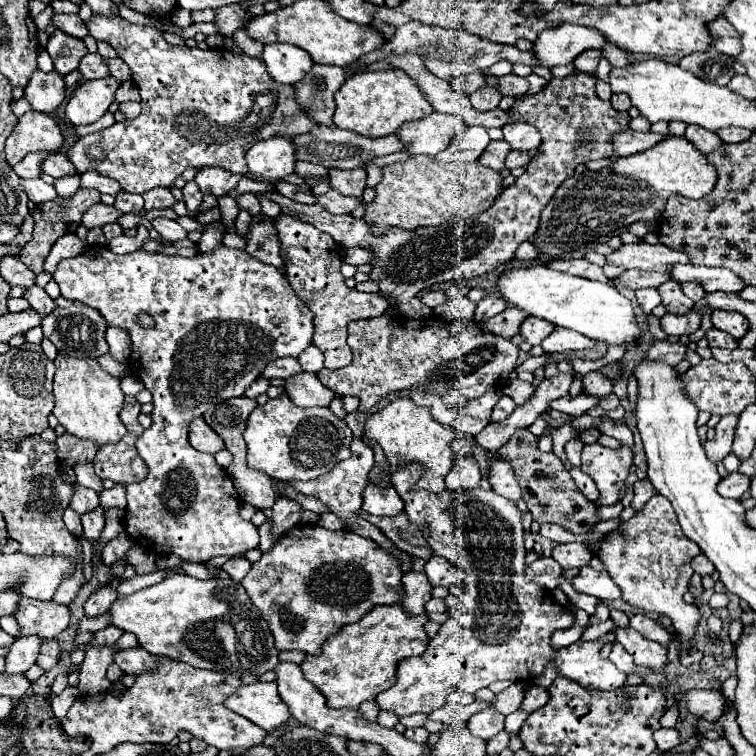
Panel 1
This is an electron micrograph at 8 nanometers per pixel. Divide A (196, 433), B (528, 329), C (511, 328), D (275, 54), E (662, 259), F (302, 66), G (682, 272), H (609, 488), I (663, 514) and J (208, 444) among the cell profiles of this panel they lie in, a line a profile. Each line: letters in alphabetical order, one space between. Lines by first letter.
A J
B
C
D F
E
G
H
I

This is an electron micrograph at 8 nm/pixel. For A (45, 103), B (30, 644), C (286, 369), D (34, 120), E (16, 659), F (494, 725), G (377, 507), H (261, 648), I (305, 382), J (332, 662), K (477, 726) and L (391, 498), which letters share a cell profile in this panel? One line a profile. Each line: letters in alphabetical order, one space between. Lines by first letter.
A
B E
C
D
F K
G L
H
I
J

